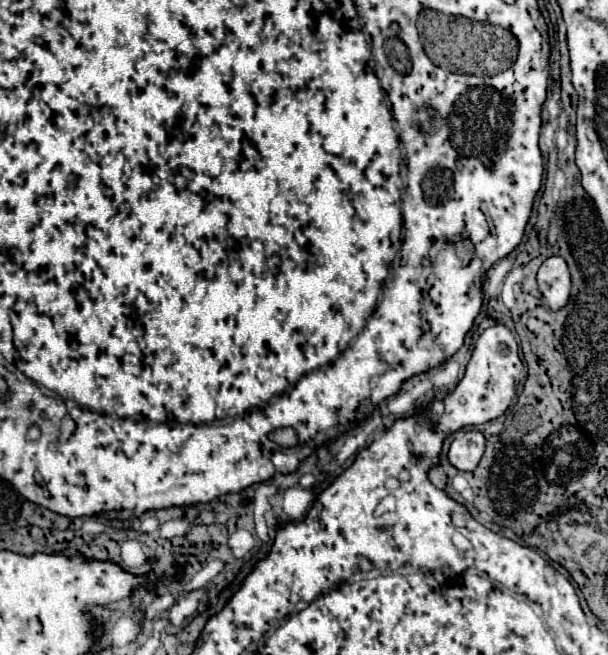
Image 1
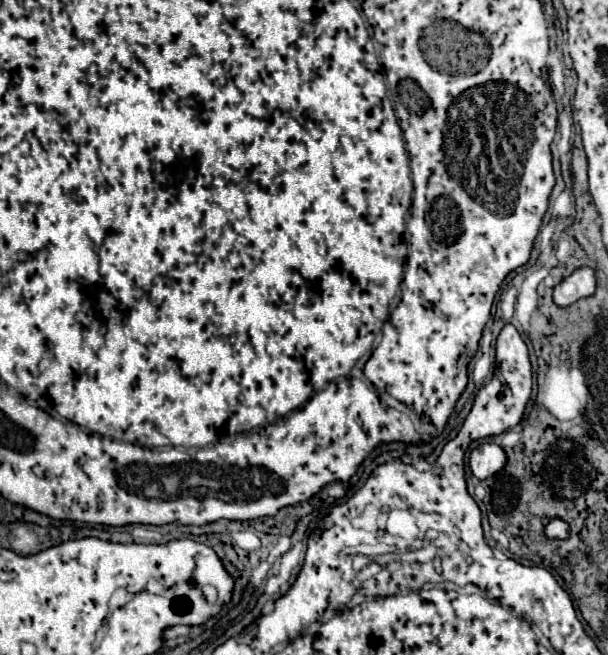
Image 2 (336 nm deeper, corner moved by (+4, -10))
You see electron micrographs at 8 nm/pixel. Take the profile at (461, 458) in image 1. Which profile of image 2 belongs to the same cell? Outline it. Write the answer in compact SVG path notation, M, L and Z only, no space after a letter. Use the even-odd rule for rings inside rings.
M484 442L470 454L470 470L480 480L498 474L504 466L506 466L506 452L498 444Z

